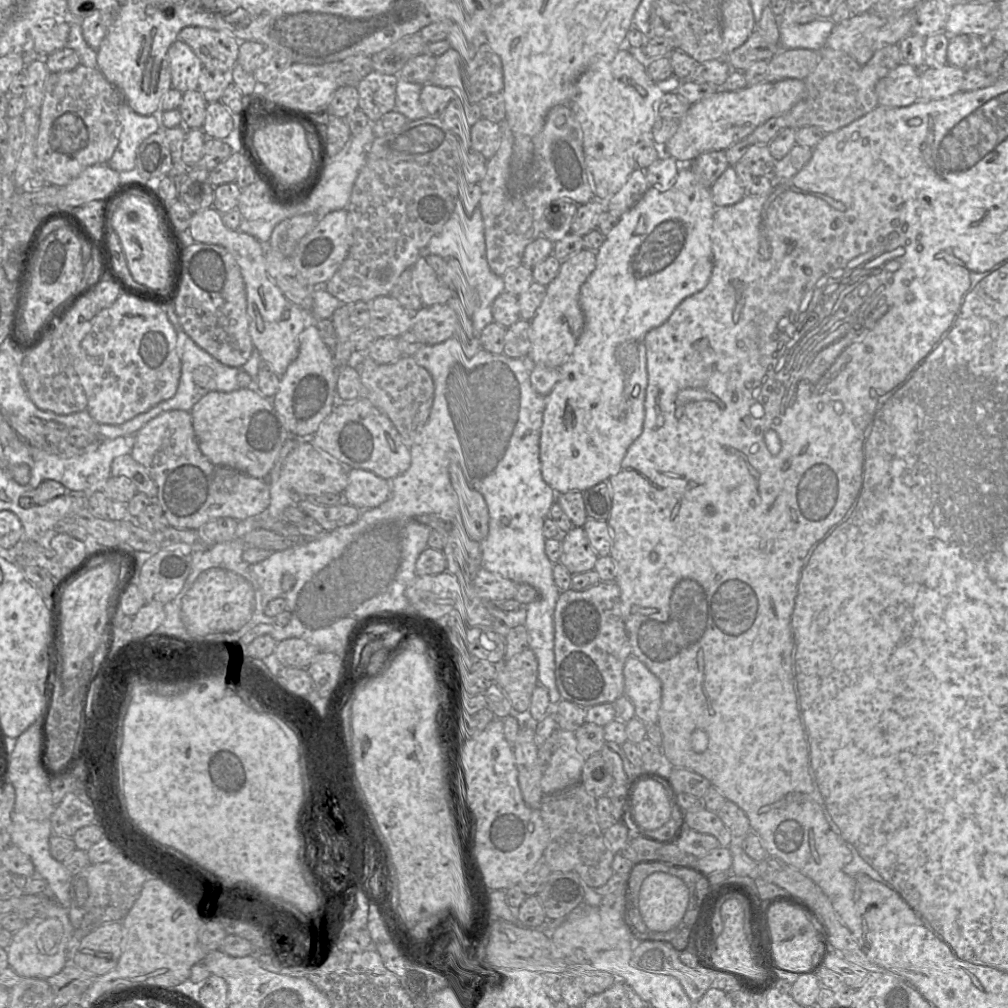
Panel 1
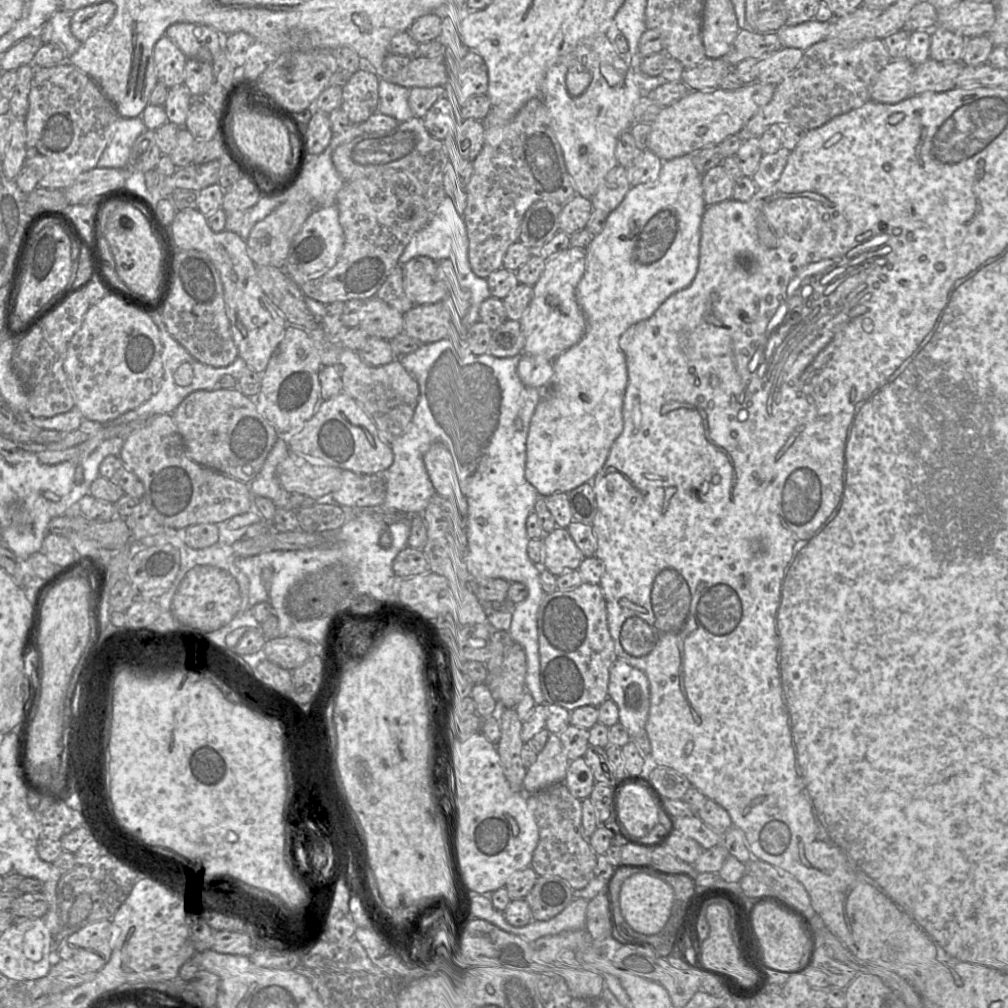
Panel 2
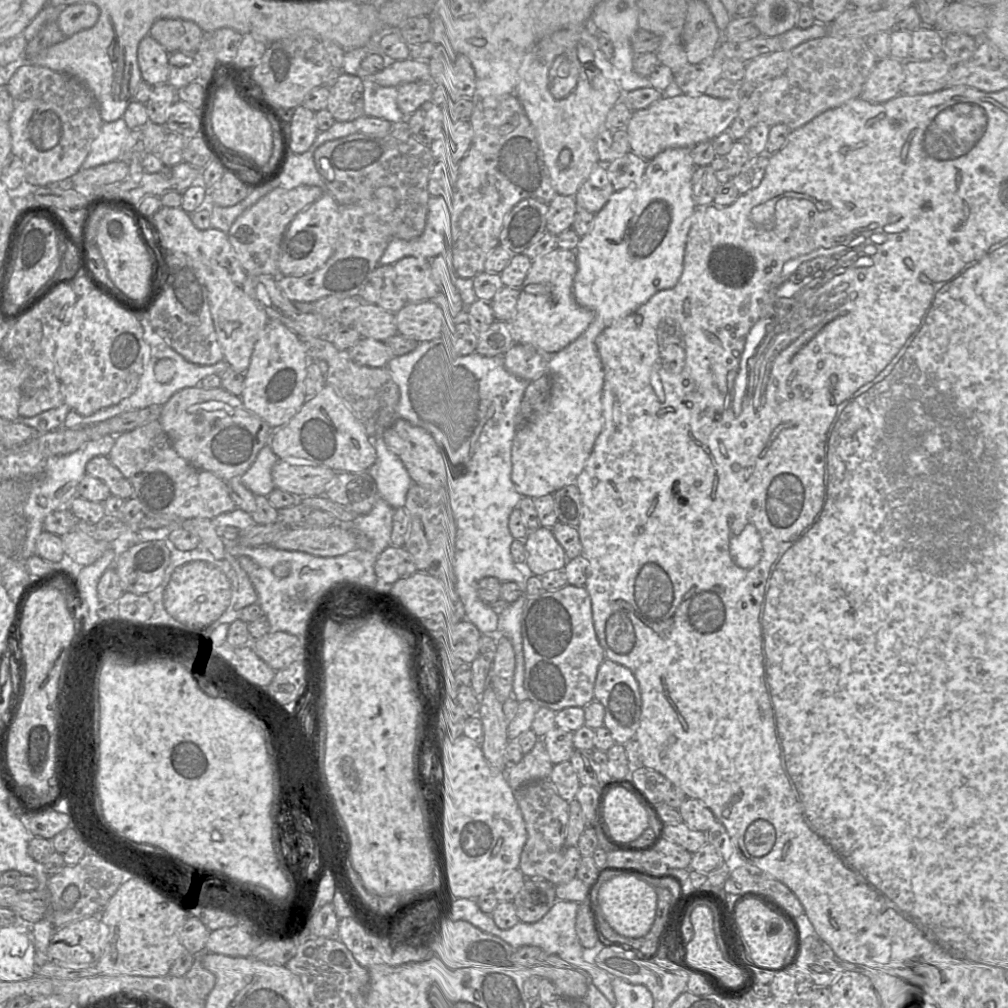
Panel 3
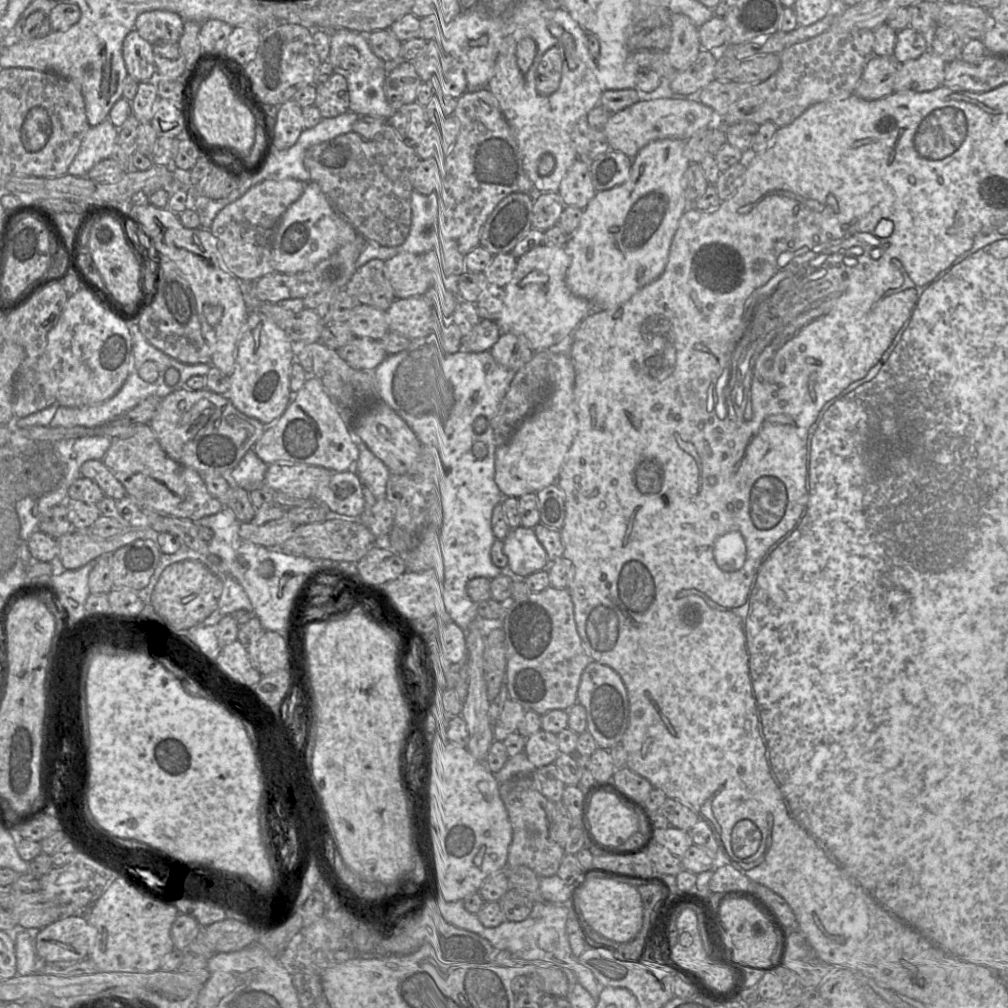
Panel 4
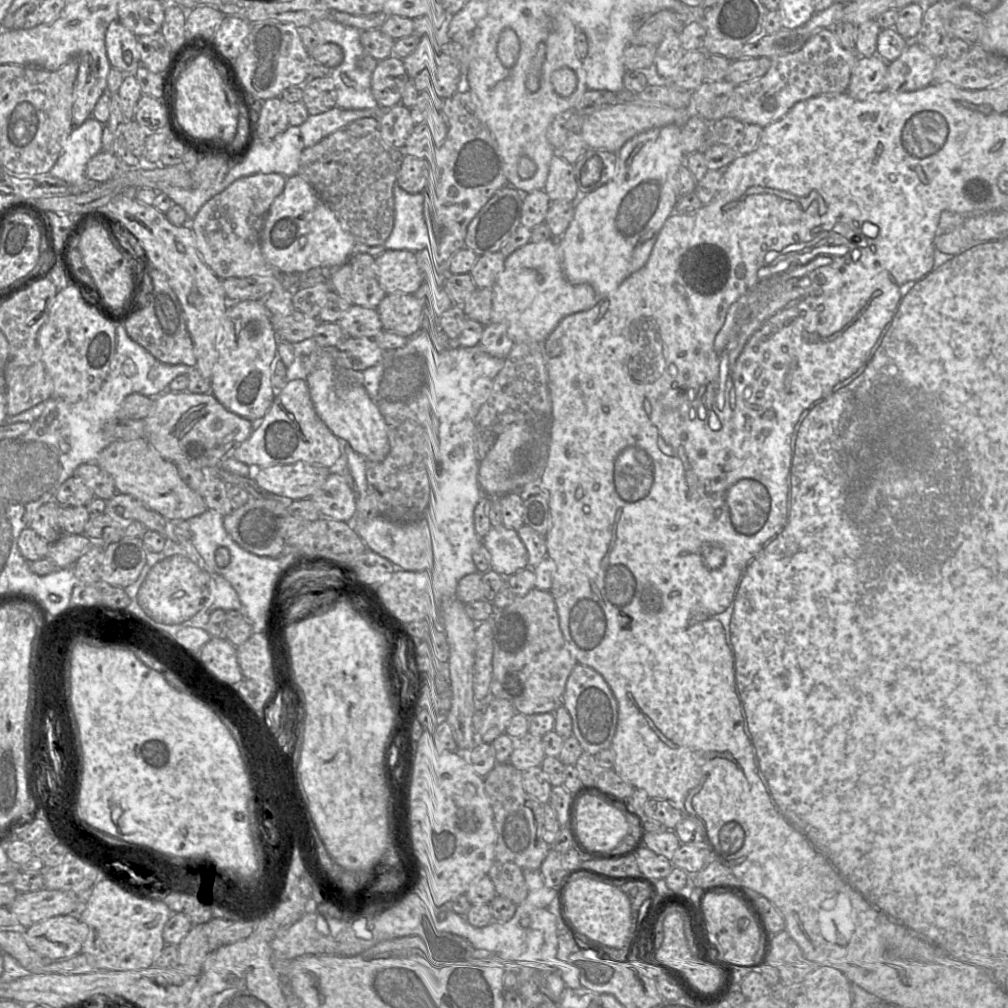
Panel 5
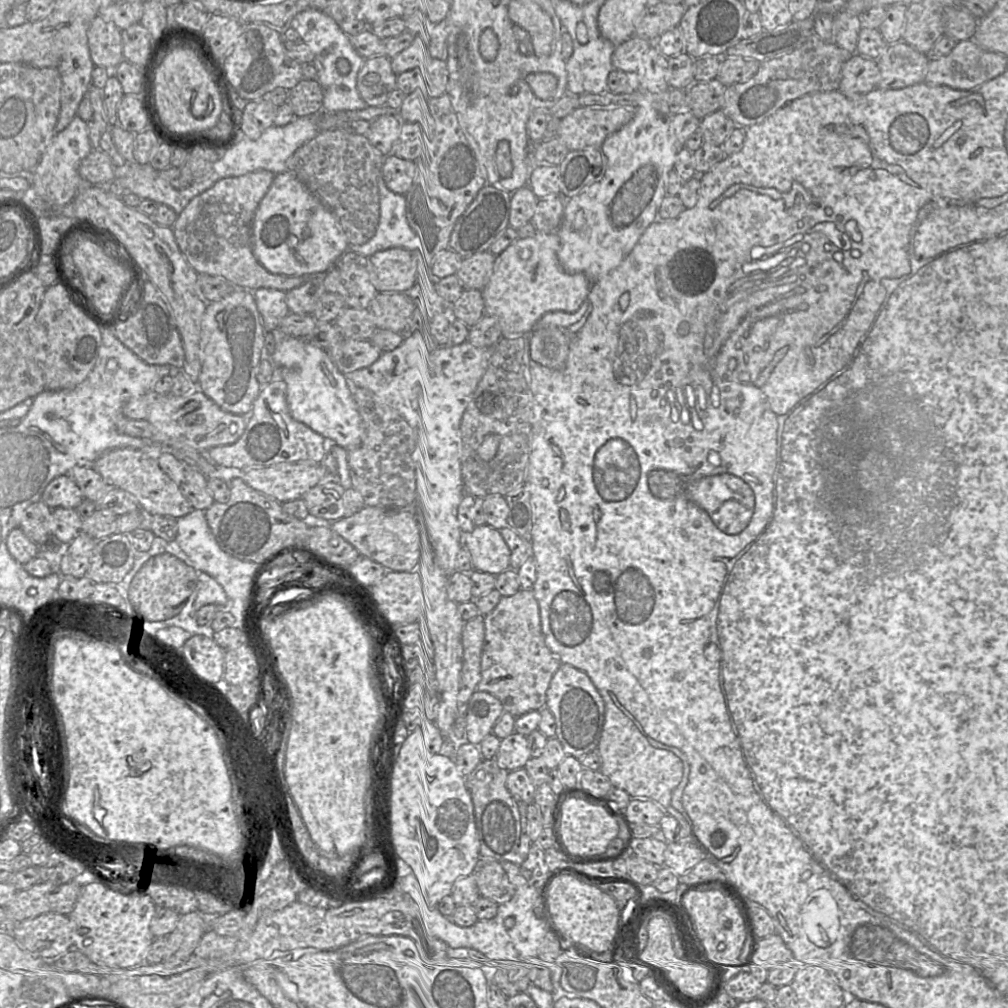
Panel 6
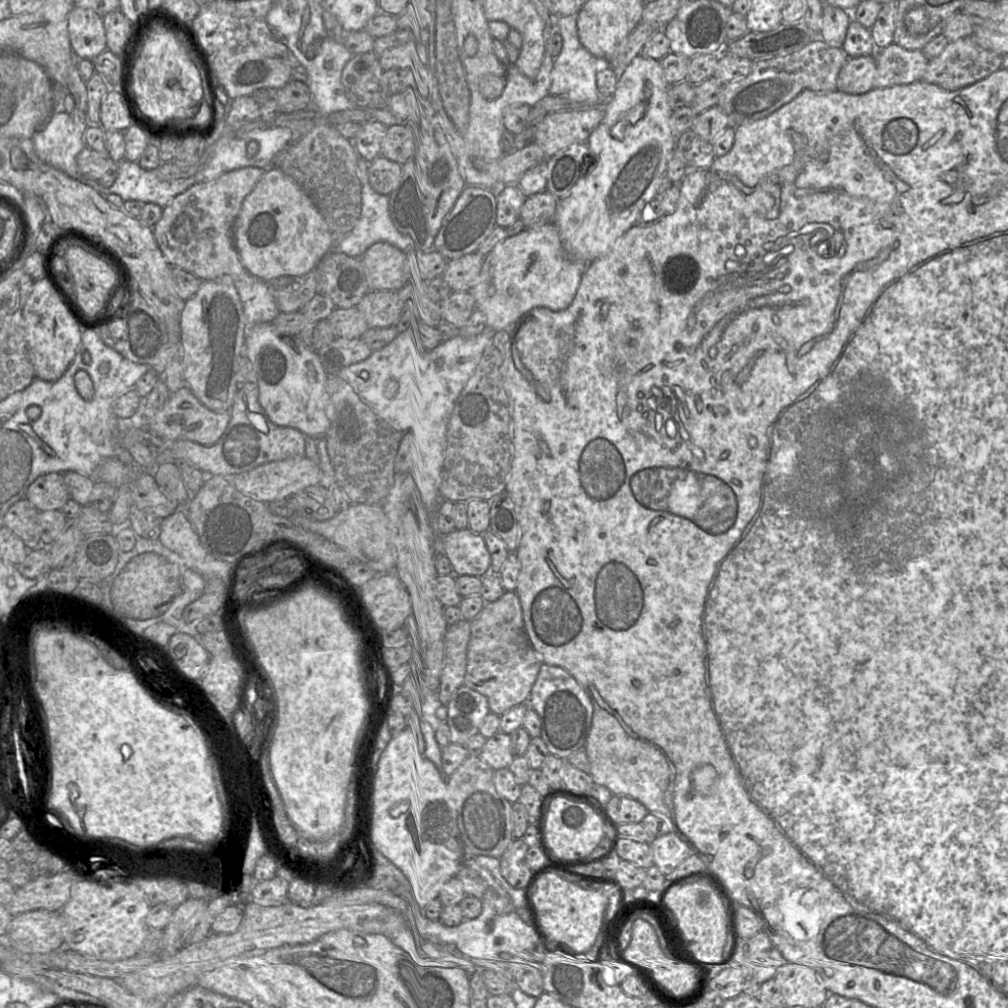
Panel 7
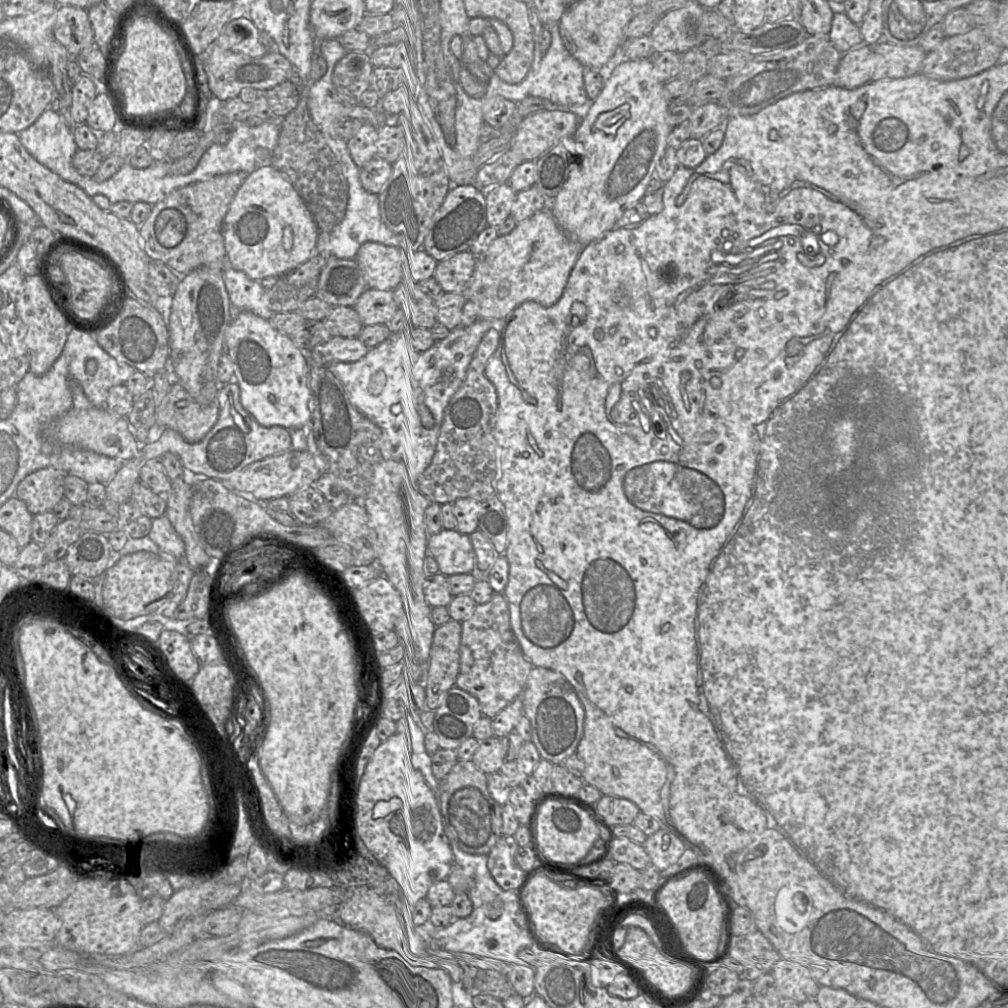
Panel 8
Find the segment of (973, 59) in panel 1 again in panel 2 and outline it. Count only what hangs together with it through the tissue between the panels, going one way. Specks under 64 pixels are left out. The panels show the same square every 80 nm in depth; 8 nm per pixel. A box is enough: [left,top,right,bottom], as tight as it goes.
[930,26,966,62]

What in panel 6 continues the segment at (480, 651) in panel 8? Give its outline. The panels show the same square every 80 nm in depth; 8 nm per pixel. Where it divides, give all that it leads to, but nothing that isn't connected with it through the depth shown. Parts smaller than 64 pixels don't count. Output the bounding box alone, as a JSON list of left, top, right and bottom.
[477,589,561,717]

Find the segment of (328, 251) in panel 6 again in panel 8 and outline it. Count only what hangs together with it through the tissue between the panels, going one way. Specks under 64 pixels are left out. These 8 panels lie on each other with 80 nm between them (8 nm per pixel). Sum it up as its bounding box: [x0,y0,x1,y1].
[222,166,319,279]

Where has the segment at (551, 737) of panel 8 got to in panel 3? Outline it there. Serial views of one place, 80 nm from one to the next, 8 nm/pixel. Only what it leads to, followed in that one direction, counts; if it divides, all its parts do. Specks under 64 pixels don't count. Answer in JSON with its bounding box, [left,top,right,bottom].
[594,660,642,745]

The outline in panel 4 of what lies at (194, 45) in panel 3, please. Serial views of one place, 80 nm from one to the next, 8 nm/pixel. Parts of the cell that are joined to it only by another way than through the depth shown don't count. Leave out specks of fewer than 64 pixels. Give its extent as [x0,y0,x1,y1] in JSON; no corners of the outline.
[134,10,184,43]

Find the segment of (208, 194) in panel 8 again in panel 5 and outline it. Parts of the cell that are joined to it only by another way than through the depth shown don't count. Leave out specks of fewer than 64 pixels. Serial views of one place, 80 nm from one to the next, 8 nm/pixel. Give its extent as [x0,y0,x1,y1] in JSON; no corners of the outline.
[189,173,308,291]

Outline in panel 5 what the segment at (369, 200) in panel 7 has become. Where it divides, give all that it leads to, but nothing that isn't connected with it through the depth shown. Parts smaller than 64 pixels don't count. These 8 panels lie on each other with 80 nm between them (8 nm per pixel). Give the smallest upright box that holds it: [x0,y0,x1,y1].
[355,188,433,257]

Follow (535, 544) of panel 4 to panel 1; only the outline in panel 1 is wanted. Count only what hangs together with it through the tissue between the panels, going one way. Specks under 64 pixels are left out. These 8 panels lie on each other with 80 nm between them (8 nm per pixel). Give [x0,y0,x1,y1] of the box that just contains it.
[557,527,598,574]

